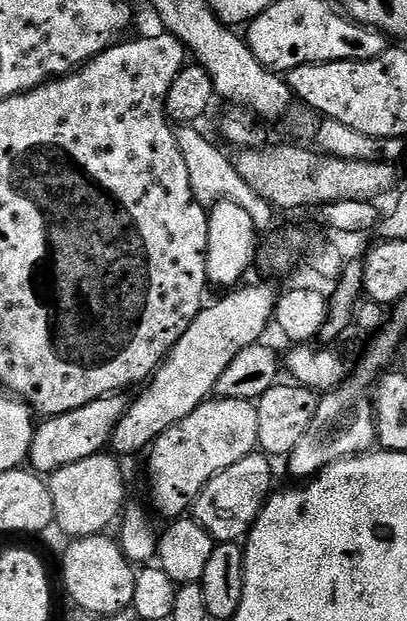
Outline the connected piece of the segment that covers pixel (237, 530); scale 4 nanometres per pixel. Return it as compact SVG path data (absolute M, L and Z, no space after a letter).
M254 454L235 462L235 466L227 466L227 470L215 473L211 482L207 482L197 495L191 509L192 519L202 524L214 541L222 544L244 541L275 488L273 468L269 464L272 464L270 457Z

